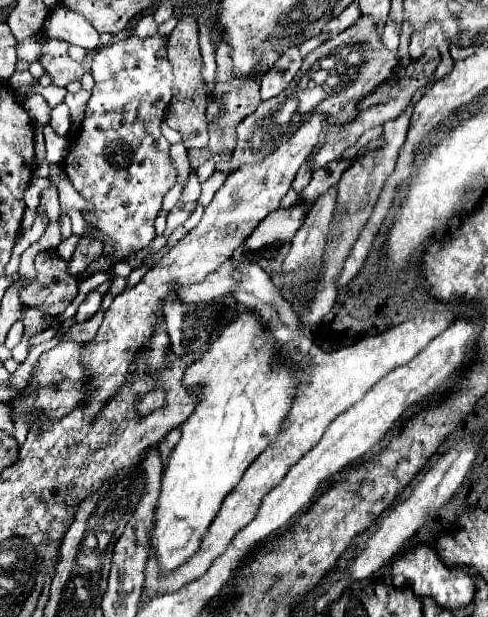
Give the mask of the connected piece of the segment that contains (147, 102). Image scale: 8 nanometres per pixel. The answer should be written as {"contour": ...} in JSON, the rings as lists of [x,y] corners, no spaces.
{"contour":[[[155,34],[155,36],[151,36],[151,38],[133,38],[133,36],[129,36],[129,38],[119,40],[119,42],[111,44],[111,46],[107,46],[107,48],[97,50],[97,54],[95,54],[95,58],[93,58],[93,64],[91,64],[91,74],[93,74],[93,78],[95,78],[93,96],[91,96],[91,100],[87,102],[87,112],[85,112],[83,126],[81,126],[79,134],[75,136],[75,140],[71,142],[69,152],[67,152],[65,160],[63,160],[63,172],[65,172],[65,176],[67,176],[69,182],[91,202],[91,208],[93,208],[93,212],[95,212],[95,214],[93,214],[93,220],[87,220],[89,226],[97,228],[97,230],[91,230],[91,236],[101,238],[101,240],[105,242],[105,250],[107,250],[107,252],[113,252],[117,260],[123,260],[125,256],[129,256],[131,250],[141,250],[141,248],[145,248],[145,246],[149,246],[149,244],[153,242],[153,238],[157,236],[157,234],[155,234],[155,228],[153,228],[153,220],[155,220],[155,216],[157,216],[157,212],[159,212],[159,208],[161,208],[163,196],[165,196],[167,190],[173,186],[175,176],[177,176],[175,166],[173,166],[173,162],[171,162],[171,156],[169,156],[171,144],[169,144],[169,142],[163,138],[163,134],[161,134],[161,124],[163,124],[163,120],[165,120],[165,116],[167,116],[167,108],[171,106],[171,100],[173,100],[173,68],[171,68],[169,60],[167,60],[167,48],[165,48],[165,46],[167,46],[167,38]]]}

